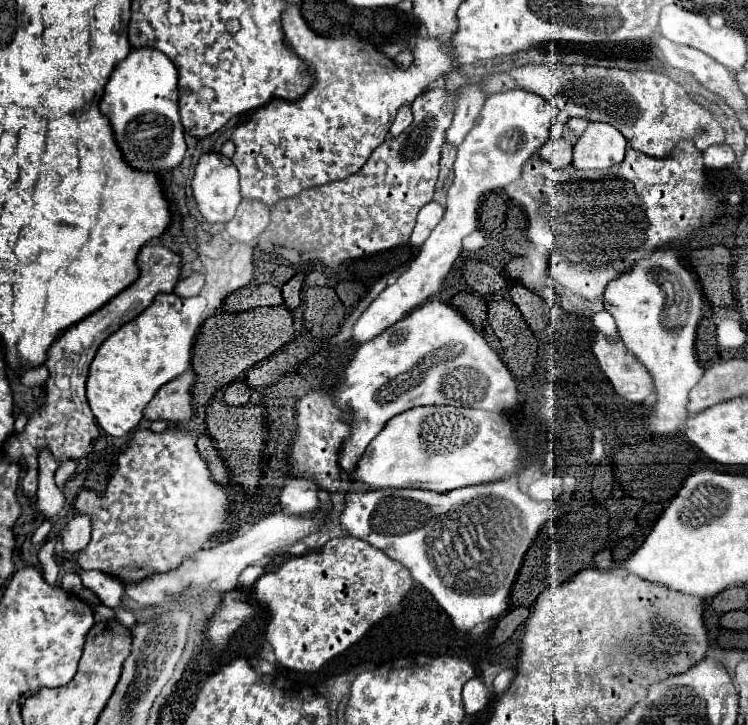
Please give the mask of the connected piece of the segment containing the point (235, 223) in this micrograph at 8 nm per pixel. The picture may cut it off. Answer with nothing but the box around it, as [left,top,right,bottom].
[226,196,270,242]

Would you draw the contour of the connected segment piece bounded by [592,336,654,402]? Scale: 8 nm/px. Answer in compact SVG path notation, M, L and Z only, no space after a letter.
M596 336L592 352L596 354L604 374L610 378L614 390L622 398L630 402L642 402L652 394L652 376L648 374L648 370L644 370L644 366L638 366L636 358L632 358L632 354L624 350L622 342L610 344L604 338Z

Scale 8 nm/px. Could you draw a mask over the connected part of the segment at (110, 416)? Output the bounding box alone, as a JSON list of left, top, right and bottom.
[86,292,206,436]

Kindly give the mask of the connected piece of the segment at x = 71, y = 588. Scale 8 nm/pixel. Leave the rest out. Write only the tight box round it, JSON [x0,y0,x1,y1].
[60,572,84,594]

